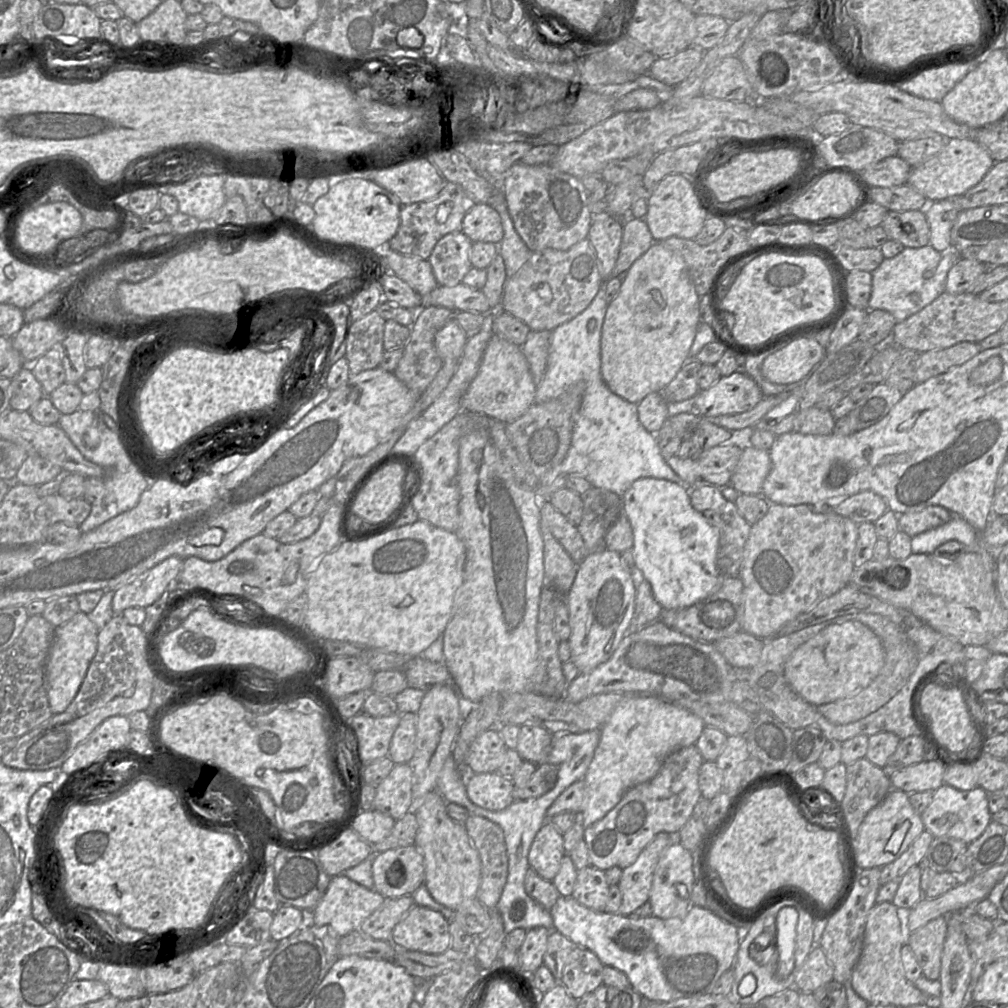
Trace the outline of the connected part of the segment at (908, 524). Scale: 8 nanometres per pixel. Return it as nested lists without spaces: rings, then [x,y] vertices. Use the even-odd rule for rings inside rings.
[[[928,506],[921,511],[903,513],[898,515],[899,531],[914,537],[949,522],[952,516],[952,513],[942,506]]]

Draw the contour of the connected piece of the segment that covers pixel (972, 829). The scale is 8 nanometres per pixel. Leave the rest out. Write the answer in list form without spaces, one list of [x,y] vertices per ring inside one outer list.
[[[942,784],[933,793],[933,799],[921,814],[924,829],[934,837],[952,837],[967,844],[977,839],[992,821],[989,811],[989,793],[976,786],[970,790],[959,790]]]

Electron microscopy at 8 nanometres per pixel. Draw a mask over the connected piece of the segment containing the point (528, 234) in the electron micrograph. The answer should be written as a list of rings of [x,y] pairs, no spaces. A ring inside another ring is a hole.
[[[517,162],[501,178],[501,189],[514,227],[532,252],[547,248],[568,250],[577,242],[587,238],[594,217],[589,210],[589,193],[584,188],[581,179],[561,172],[550,165],[529,166]]]

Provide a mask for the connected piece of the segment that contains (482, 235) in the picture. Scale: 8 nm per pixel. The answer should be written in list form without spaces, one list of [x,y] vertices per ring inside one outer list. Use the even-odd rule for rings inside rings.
[[[475,204],[464,216],[461,231],[472,242],[499,244],[504,237],[501,217],[489,204]]]

